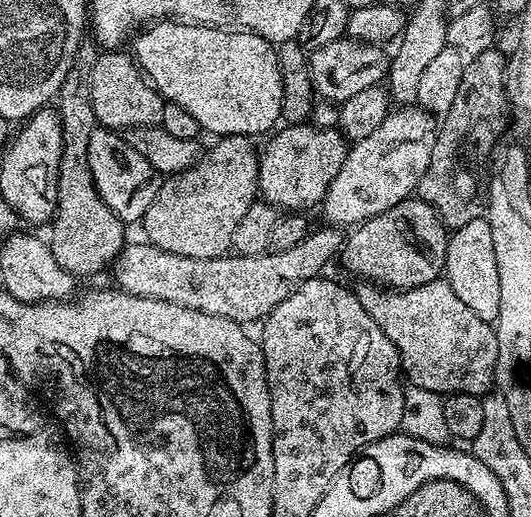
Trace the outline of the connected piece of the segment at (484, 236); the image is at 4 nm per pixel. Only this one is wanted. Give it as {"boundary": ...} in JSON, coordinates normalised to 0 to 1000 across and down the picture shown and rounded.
{"boundary":[[[887,418],[872,437],[846,453],[836,540],[859,571],[904,617],[936,623],[942,609],[942,524],[934,516],[934,470],[927,470],[927,439],[913,418]]]}

